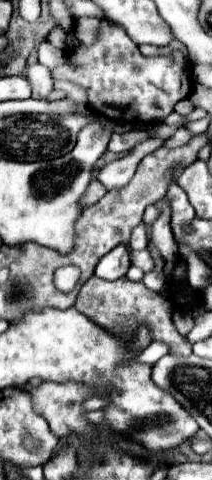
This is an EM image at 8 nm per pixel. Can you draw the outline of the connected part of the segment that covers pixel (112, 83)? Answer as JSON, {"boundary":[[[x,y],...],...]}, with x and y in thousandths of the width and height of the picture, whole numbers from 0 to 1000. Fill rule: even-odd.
{"boundary":[[[476,44],[476,56],[458,65],[458,85],[439,94],[373,94],[363,102],[316,110],[316,127],[278,140],[241,144],[250,169],[335,169],[410,190],[420,223],[439,231],[476,231],[495,244],[524,248],[524,240],[552,235],[552,248],[590,256],[637,256],[646,248],[665,256],[769,256],[778,244],[816,231],[825,215],[892,202],[901,194],[901,140],[863,140],[797,119],[731,115],[731,119],[684,119],[646,102],[646,94],[599,77],[590,60],[552,48],[524,44]]]}

